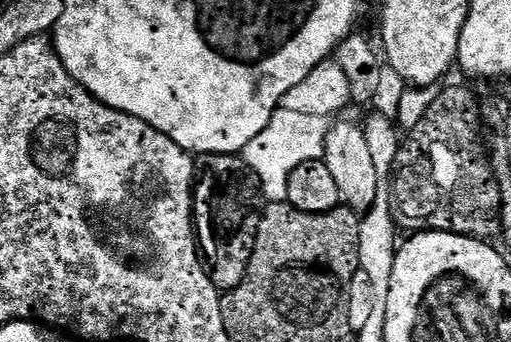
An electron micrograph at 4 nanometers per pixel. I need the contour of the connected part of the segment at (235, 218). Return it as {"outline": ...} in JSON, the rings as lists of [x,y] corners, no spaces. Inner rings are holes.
{"outline":[[[211,153],[203,156],[200,161],[206,170],[199,172],[194,187],[194,228],[196,230],[196,244],[204,258],[206,272],[210,274],[210,282],[220,291],[229,291],[240,287],[244,275],[248,271],[248,263],[252,259],[252,251],[256,243],[256,235],[260,227],[264,198],[262,184],[248,167],[248,163],[241,155],[233,153]]]}

